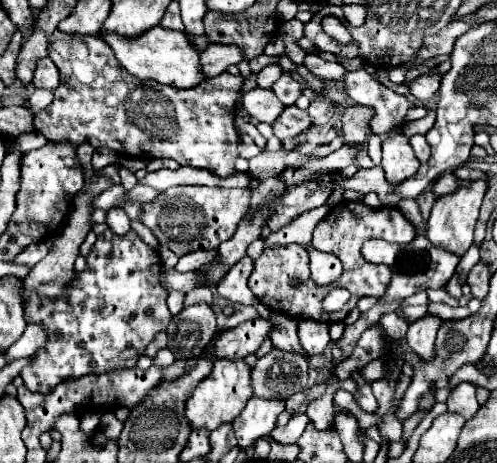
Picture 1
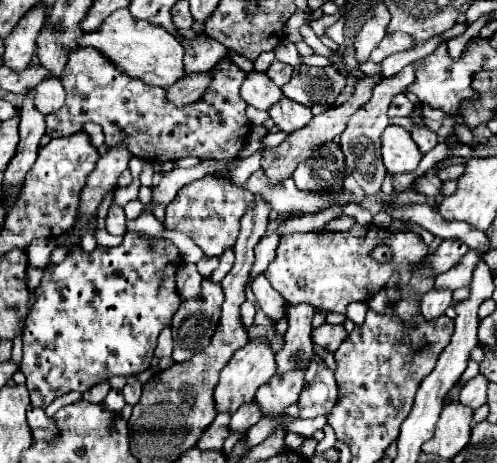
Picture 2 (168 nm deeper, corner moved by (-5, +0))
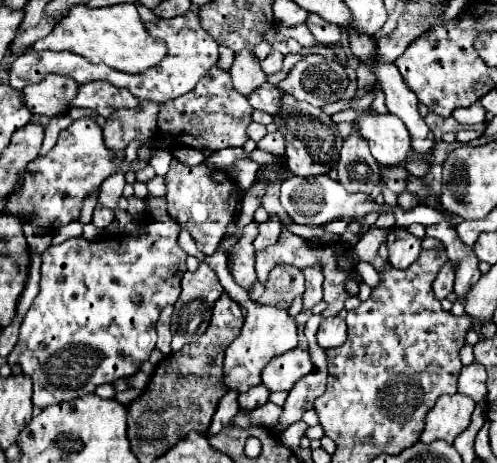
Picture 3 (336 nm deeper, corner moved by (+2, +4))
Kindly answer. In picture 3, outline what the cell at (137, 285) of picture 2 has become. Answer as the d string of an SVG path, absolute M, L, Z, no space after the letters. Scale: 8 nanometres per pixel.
M158 217L136 235L120 235L104 241L86 241L82 237L52 245L42 253L40 291L24 315L20 337L8 363L18 363L34 381L32 403L40 409L70 401L104 383L138 373L140 365L156 347L156 321L166 305L180 297L180 281L186 273L186 253L178 244L180 225L172 217Z

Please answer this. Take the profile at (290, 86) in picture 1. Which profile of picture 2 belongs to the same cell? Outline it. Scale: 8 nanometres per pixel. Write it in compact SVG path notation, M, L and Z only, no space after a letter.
M297 67L287 85L283 85L283 95L291 101L311 107L313 103L333 103L341 89L345 87L345 77L333 67Z

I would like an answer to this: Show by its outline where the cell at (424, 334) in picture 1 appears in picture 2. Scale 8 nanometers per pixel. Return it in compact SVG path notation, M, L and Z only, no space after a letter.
M431 289L421 297L421 313L427 321L439 319L445 315L447 307L451 305L451 289Z

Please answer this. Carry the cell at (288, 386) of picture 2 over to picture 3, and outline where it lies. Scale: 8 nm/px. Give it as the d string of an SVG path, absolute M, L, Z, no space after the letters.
M296 347L284 355L274 357L262 371L262 383L270 391L290 391L294 383L312 371L310 353Z

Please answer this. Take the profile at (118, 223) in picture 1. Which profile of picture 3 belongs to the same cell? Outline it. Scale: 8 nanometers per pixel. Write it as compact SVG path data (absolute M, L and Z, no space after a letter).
M98 205L98 207L94 209L92 223L94 223L96 227L104 229L104 227L108 227L112 221L114 221L114 211L112 211L112 209L108 209L108 207L102 207L102 205Z

